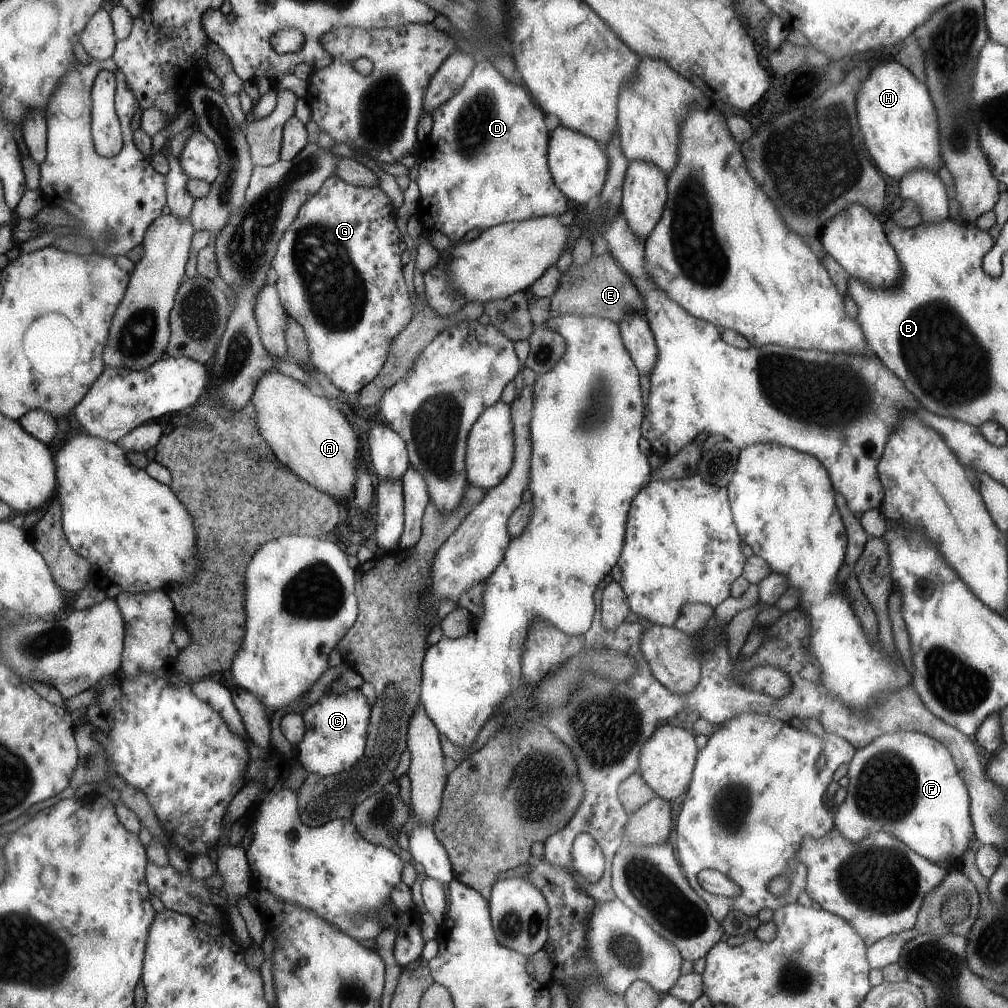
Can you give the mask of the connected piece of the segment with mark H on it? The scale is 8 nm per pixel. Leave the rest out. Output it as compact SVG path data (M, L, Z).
M886 62L876 65L874 70L868 68L866 80L862 80L862 88L858 88L857 115L862 132L865 133L866 148L869 148L874 164L877 164L886 176L900 180L908 172L914 172L914 168L916 170L932 168L938 173L940 166L944 165L937 107L932 102L929 88L918 82L905 65L899 62Z

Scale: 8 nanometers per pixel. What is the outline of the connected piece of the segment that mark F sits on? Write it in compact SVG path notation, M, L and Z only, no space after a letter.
M896 731L880 735L877 739L874 739L872 743L867 744L864 748L857 749L854 758L850 760L848 764L848 778L850 779L847 786L847 795L839 805L837 813L837 823L835 824L836 830L842 832L842 836L846 836L846 840L858 840L865 839L866 836L872 834L872 832L884 831L898 837L898 840L904 841L914 852L920 854L922 857L926 857L928 860L933 861L936 864L940 862L951 863L950 869L962 870L961 859L965 855L968 848L972 848L974 844L974 823L972 817L972 801L970 800L969 787L966 784L965 779L962 776L956 774L956 770L960 770L957 767L957 763L954 760L953 753L946 748L942 741L934 740L934 737L928 736L926 733L918 731Z

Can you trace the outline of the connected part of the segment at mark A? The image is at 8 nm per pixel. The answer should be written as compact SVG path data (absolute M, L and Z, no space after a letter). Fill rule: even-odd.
M270 370L262 376L251 403L257 409L261 434L281 464L334 500L350 494L356 480L356 464L360 464L358 460L362 458L360 439L334 401L314 396L302 382L278 370Z

